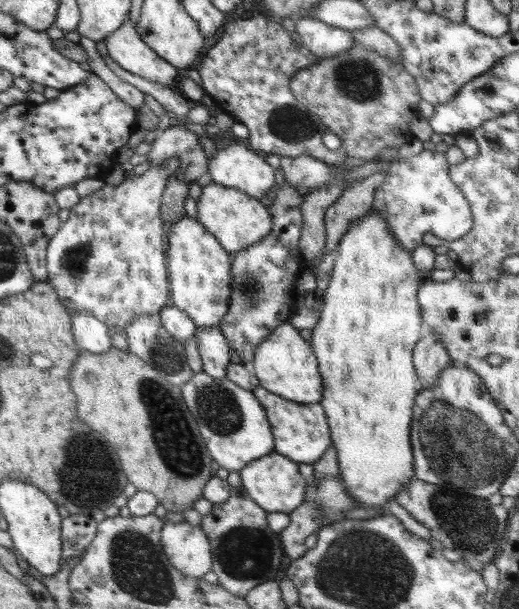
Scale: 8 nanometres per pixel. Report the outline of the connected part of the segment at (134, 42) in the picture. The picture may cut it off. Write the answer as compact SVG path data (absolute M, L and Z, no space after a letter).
M128 18L103 42L110 58L123 69L143 79L160 83L165 87L178 87L181 72L174 65L159 57L141 38Z

